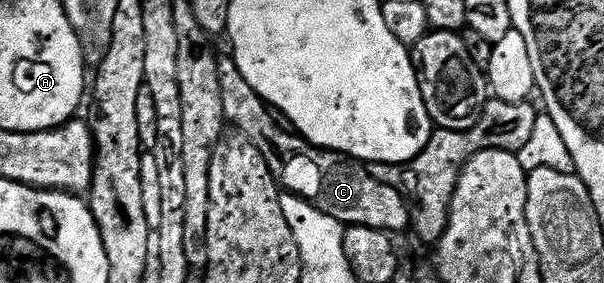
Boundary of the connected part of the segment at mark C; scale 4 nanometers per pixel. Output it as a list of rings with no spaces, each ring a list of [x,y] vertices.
[[[223,60],[218,70],[227,122],[261,151],[285,192],[302,197],[324,215],[332,215],[332,219],[347,227],[359,225],[385,229],[391,235],[399,235],[398,233],[411,228],[410,206],[402,190],[388,183],[380,183],[363,162],[355,161],[345,153],[317,149],[293,132],[283,132],[266,102],[260,95],[256,95],[256,91],[252,91],[252,87],[248,87],[248,79],[240,75],[234,60]]]

